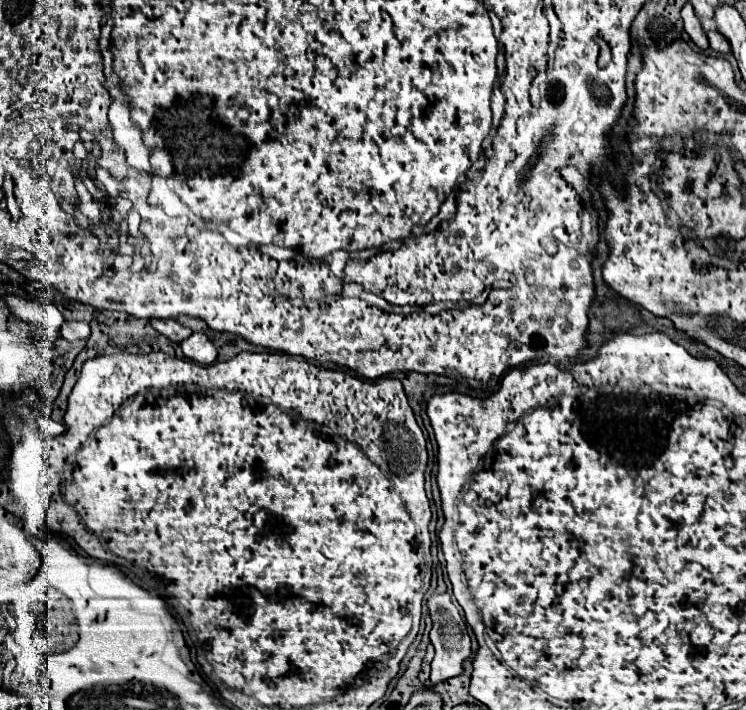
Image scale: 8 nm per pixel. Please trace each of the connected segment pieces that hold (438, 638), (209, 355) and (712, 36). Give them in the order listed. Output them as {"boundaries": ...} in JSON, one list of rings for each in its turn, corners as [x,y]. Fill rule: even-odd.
{"boundaries":[[[[448,593],[430,595],[428,597],[428,613],[430,613],[430,619],[432,619],[430,641],[436,649],[430,679],[432,679],[432,683],[440,683],[440,681],[448,681],[450,677],[456,677],[456,675],[462,673],[462,661],[470,655],[470,635],[468,635],[468,627],[466,627],[464,619],[460,617],[454,603],[450,601]]],[[[192,333],[188,339],[180,343],[180,347],[190,361],[202,365],[210,365],[216,361],[216,347],[204,333]]],[[[708,31],[706,37],[708,37],[708,43],[710,43],[710,49],[714,49],[716,53],[728,53],[730,51],[728,39],[724,39],[724,35],[720,35],[718,31]]]]}

